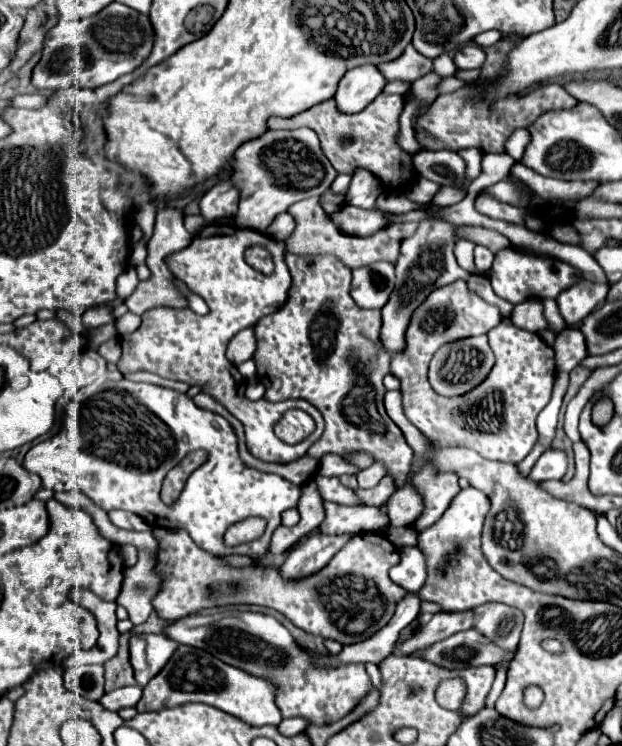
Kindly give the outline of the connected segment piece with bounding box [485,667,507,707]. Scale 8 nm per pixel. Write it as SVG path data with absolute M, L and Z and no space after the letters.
M503 667L496 672L496 676L492 685L492 688L487 696L485 705L493 705L498 697L501 695L501 692L505 686L507 679L507 668Z

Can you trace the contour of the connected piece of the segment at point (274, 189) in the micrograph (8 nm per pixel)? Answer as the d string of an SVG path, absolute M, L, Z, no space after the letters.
M267 130L263 136L241 144L233 156L231 182L235 182L241 194L235 224L239 228L265 232L277 214L299 200L325 194L335 178L337 172L323 154L313 130Z

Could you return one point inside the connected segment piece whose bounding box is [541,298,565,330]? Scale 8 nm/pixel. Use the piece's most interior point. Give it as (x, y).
(550, 311)

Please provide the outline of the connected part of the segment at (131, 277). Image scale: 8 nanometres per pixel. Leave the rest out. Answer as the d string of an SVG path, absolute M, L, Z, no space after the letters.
M131 266L131 268L129 268L125 274L121 274L119 280L117 280L117 298L119 298L119 300L127 300L127 296L131 296L131 292L137 288L137 284L139 284L139 278L137 278L133 266Z

